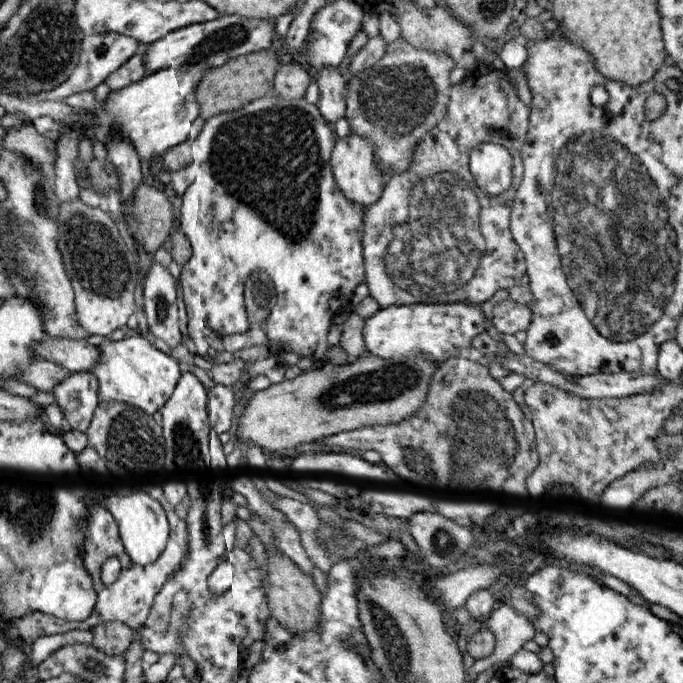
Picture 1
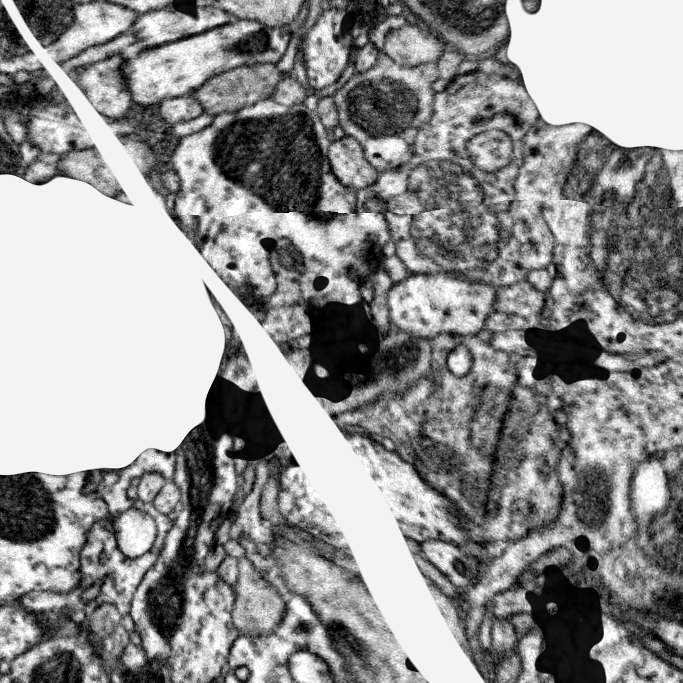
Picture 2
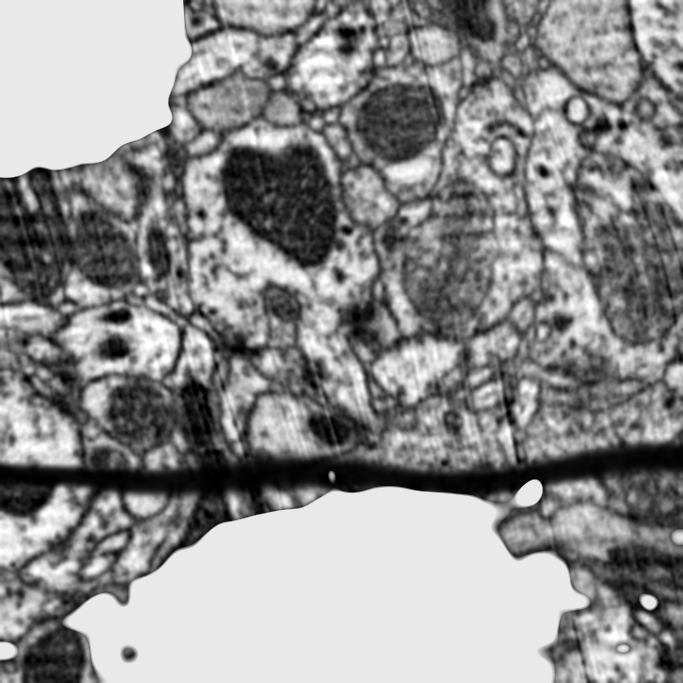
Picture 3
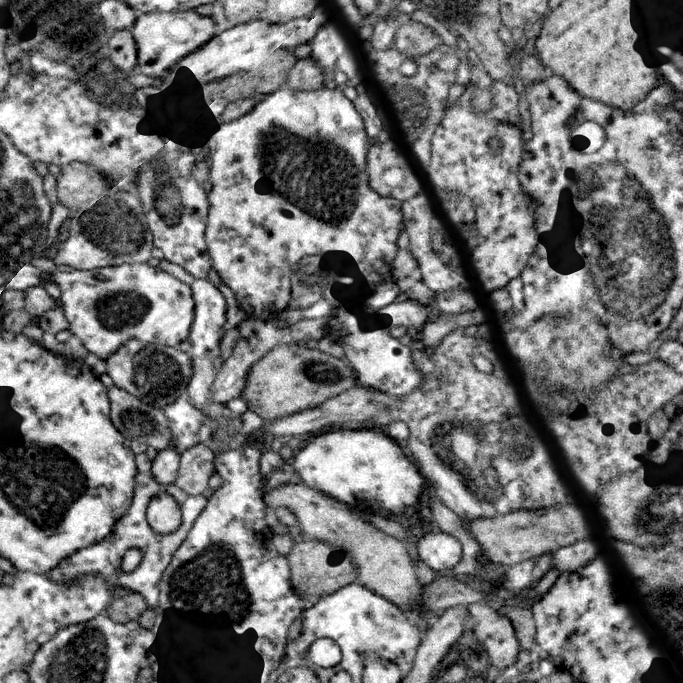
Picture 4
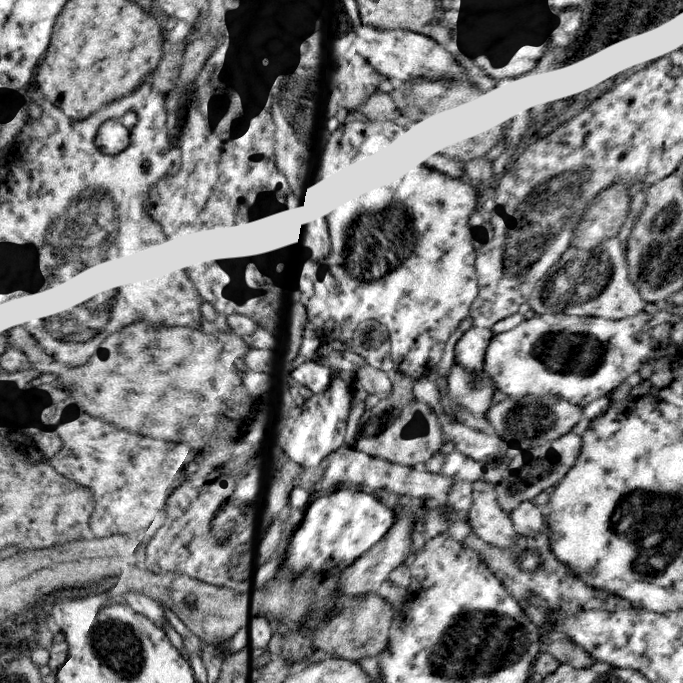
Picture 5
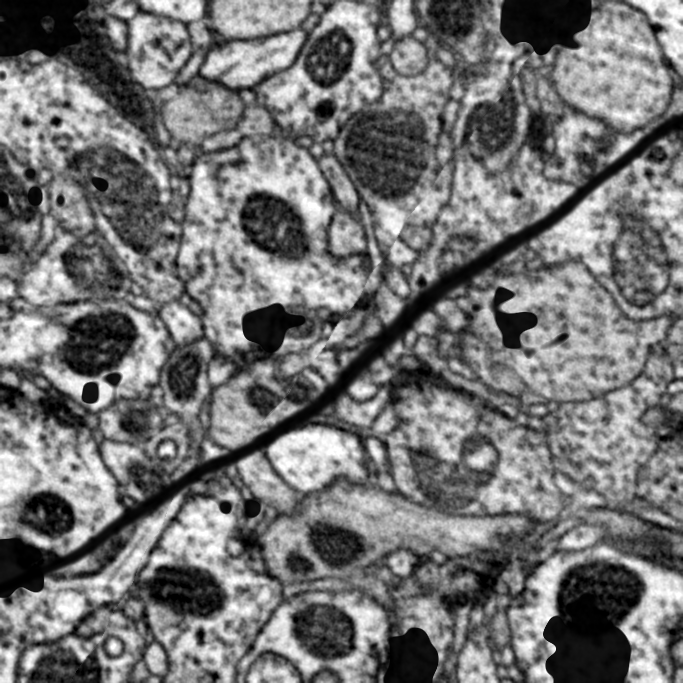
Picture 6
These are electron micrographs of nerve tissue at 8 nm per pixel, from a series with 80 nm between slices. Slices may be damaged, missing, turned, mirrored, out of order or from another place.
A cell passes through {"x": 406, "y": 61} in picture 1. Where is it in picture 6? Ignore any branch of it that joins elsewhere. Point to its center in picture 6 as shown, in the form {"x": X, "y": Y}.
{"x": 390, "y": 154}

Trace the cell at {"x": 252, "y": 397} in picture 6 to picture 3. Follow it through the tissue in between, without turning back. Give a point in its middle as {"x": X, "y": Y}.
{"x": 288, "y": 431}

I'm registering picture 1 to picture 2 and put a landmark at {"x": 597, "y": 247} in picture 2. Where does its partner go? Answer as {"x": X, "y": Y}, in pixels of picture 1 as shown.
{"x": 570, "y": 258}

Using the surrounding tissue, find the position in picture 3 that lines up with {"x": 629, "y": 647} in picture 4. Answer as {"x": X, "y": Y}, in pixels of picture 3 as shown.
{"x": 582, "y": 662}

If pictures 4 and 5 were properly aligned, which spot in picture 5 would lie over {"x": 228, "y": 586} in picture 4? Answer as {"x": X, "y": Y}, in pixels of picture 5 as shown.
{"x": 457, "y": 638}

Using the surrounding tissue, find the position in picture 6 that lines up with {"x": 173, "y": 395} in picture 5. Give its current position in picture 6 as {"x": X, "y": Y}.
{"x": 561, "y": 355}

